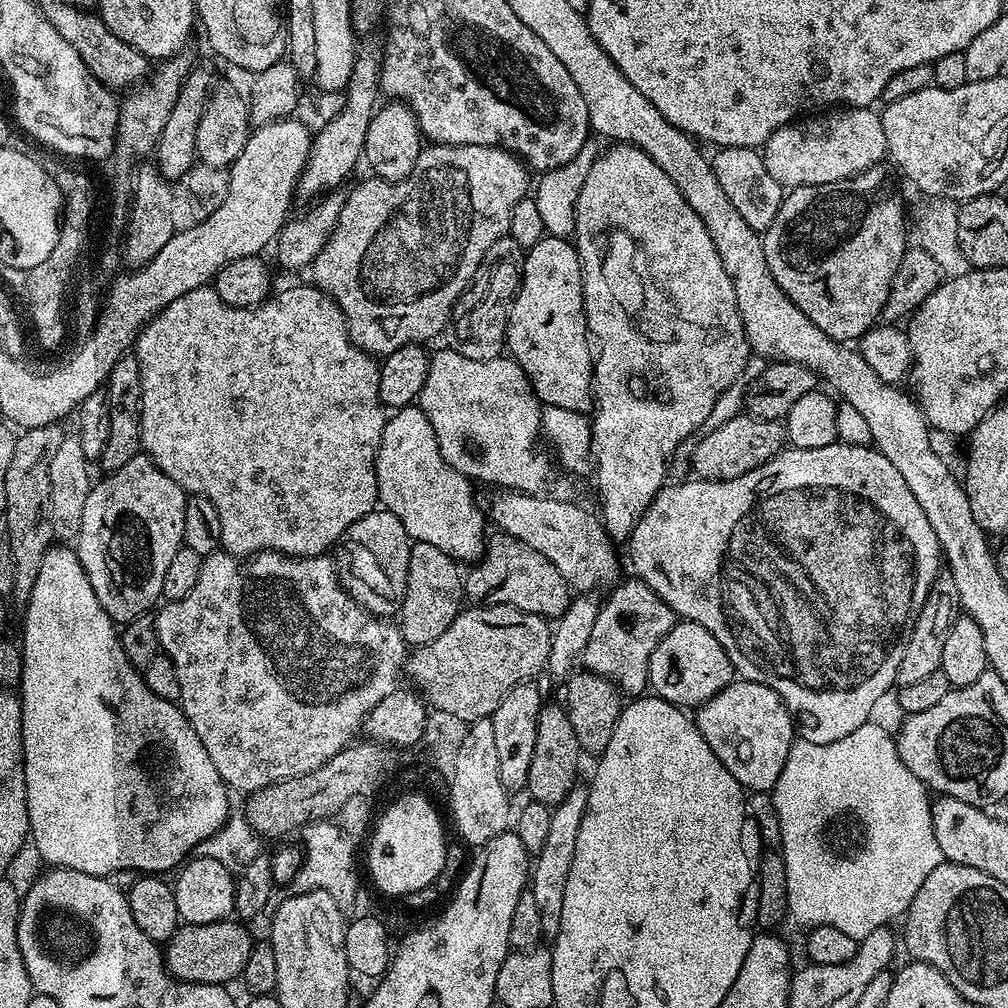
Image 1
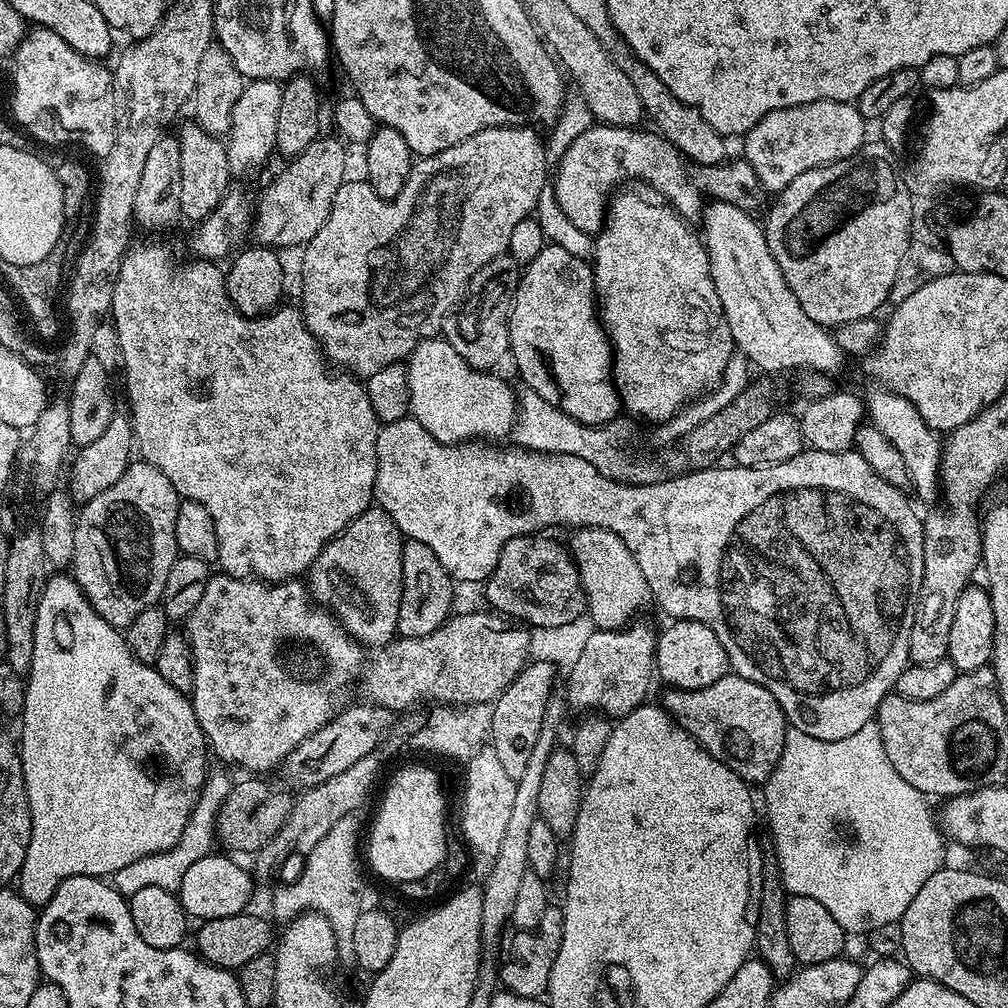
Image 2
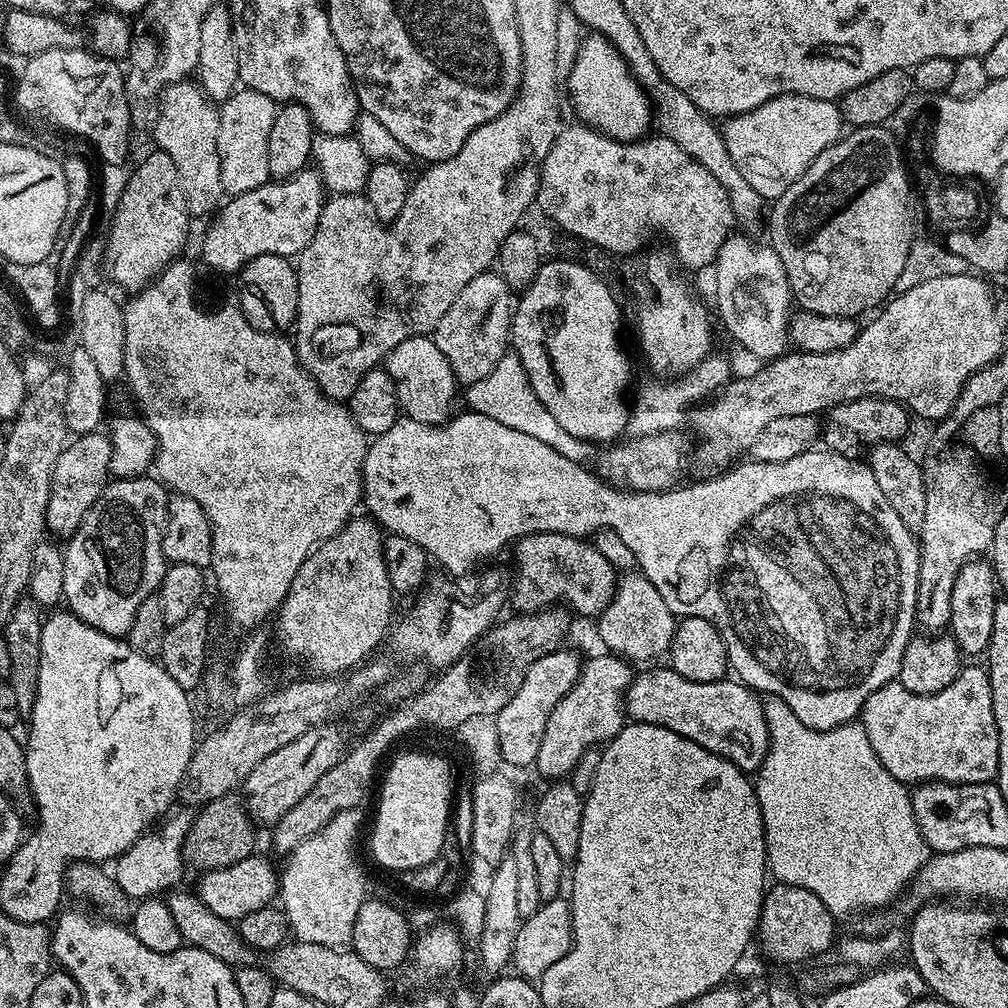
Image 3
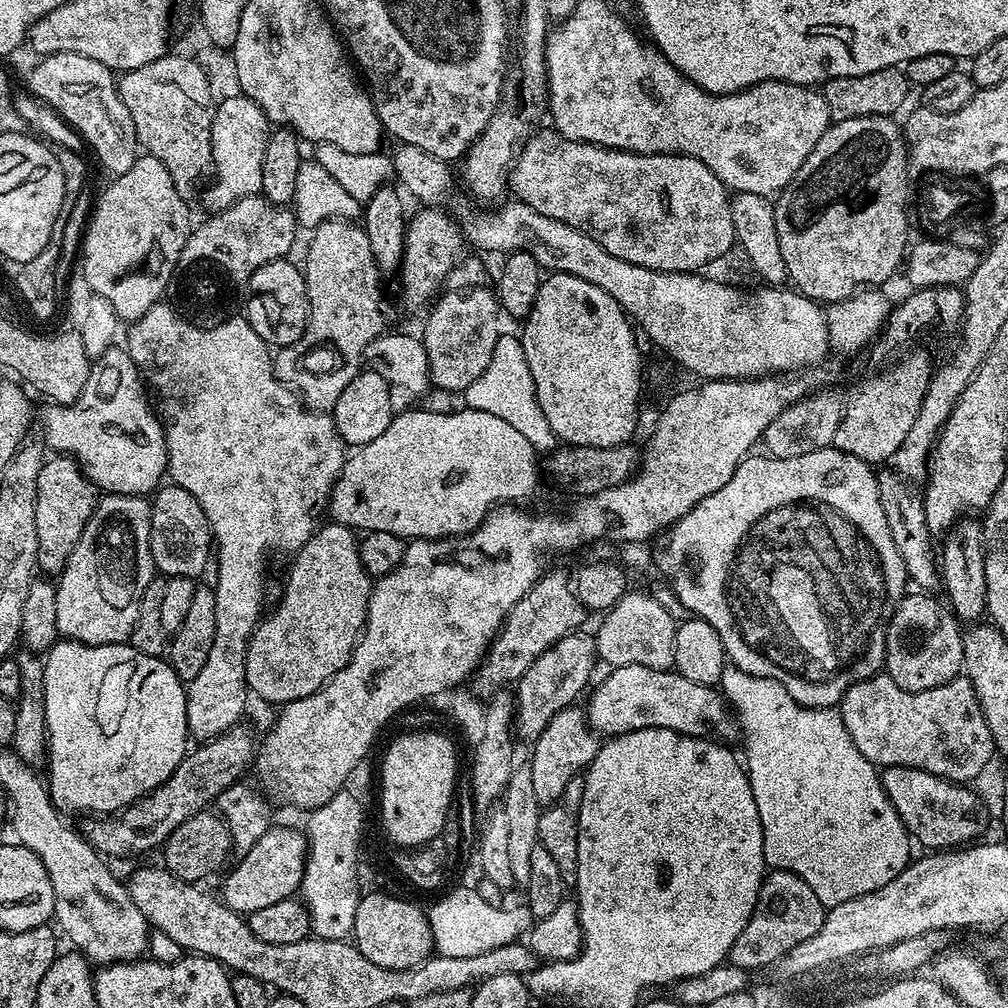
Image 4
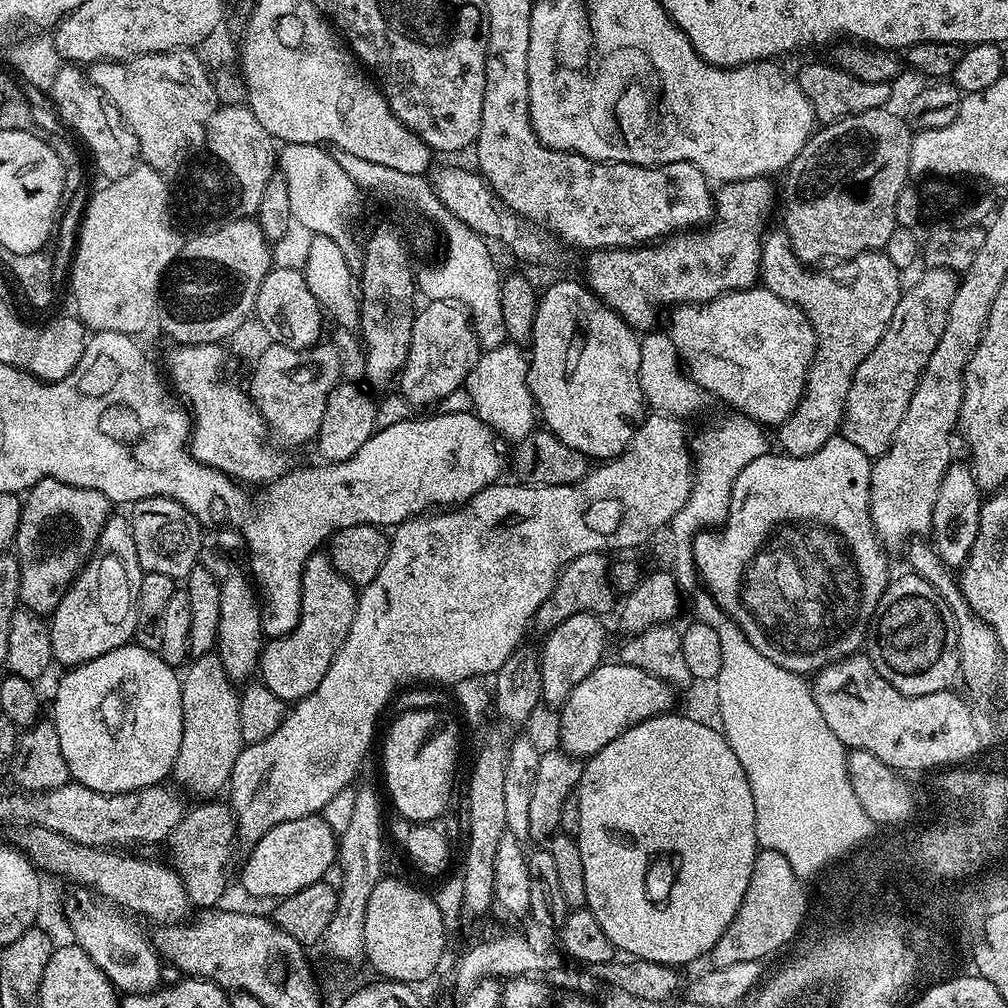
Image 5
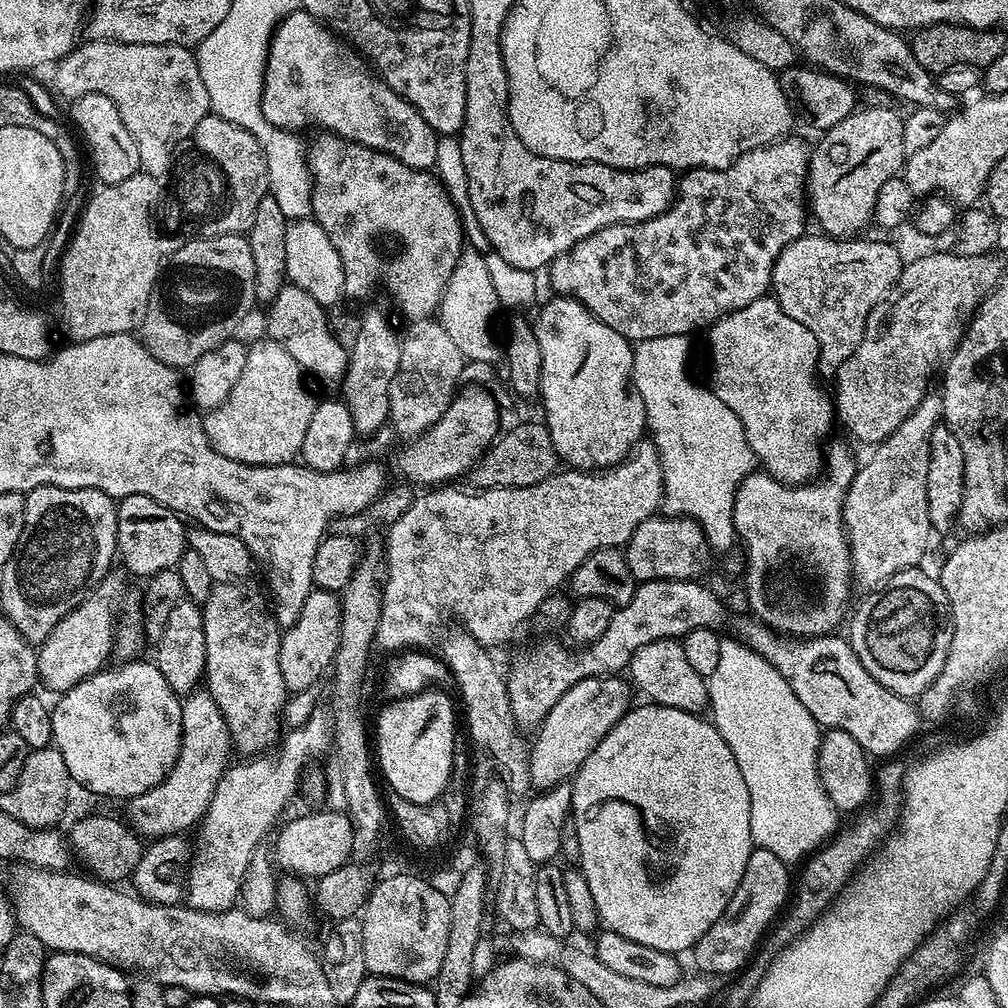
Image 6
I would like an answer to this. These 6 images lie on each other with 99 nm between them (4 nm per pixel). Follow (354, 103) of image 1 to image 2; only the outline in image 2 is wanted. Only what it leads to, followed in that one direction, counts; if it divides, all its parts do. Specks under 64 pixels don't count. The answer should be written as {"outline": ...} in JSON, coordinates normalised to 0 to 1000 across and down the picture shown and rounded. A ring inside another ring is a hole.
{"outline":[[[321,133],[304,145],[299,155],[283,162],[286,164],[275,173],[274,179],[267,181],[258,199],[253,199],[248,230],[254,233],[255,243],[271,248],[290,246],[293,242],[301,244],[308,236],[312,236],[312,232],[315,232],[315,228],[319,228],[319,220],[323,220],[327,212],[331,192],[335,192],[343,178],[341,147],[343,143],[340,138]]]}

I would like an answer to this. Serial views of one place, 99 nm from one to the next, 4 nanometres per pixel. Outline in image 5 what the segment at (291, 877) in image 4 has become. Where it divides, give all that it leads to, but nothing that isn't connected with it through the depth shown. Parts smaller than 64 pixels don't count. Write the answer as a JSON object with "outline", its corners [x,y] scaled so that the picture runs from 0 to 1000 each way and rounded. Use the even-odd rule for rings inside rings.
{"outline":[[[314,808],[304,812],[292,812],[288,815],[280,815],[272,819],[255,837],[249,838],[246,854],[238,865],[238,877],[250,889],[258,893],[281,891],[288,887],[296,887],[296,883],[304,883],[304,879],[316,877],[322,872],[325,864],[330,864],[335,853],[335,829],[323,816],[320,809]]]}

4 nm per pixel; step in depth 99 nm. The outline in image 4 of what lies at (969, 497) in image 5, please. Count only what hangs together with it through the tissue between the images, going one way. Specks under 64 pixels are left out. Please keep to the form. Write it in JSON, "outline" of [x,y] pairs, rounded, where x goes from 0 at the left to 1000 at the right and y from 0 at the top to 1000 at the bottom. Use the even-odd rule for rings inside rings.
{"outline":[[[968,514],[957,515],[955,518],[949,519],[936,533],[936,536],[937,544],[935,540],[931,548],[931,566],[935,587],[940,590],[940,595],[938,594],[939,602],[944,610],[953,617],[971,616],[978,607],[976,525],[973,517],[968,516]]]}

